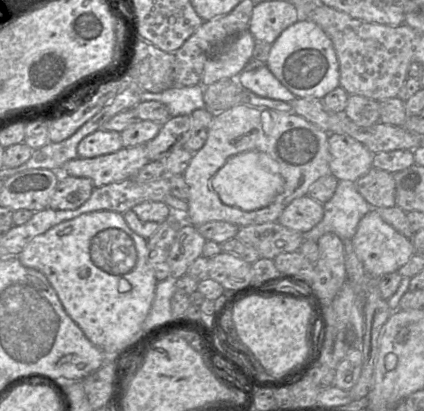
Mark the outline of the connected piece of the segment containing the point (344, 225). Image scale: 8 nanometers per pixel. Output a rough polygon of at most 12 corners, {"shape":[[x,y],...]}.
{"shape":[[339,181],[320,223],[304,234],[351,240],[372,206],[355,182]]}

